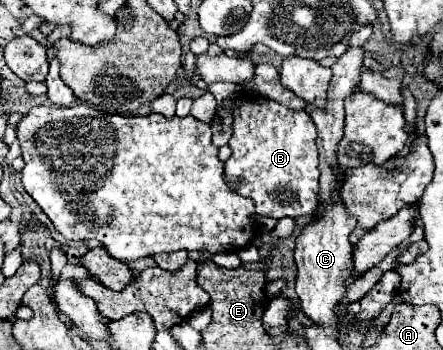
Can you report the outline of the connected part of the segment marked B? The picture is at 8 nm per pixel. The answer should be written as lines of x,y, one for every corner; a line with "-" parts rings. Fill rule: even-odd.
263,97
243,99
243,105
233,111
233,137
229,139
229,147
233,153
225,161
225,179
237,193
255,201
257,215
281,219
315,213
319,207
319,157
315,137
317,129
307,111
293,111
-
237,177
241,179
239,185
233,183

